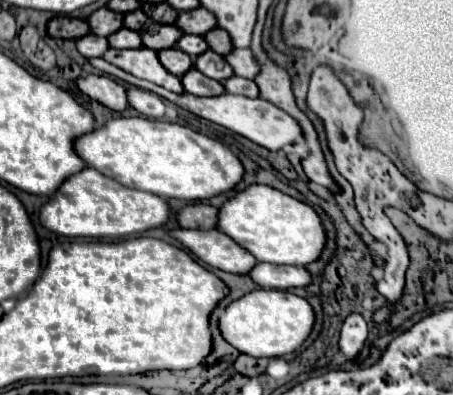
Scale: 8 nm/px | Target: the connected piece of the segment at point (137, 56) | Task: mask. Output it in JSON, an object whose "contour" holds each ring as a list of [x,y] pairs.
{"contour":[[[109,48],[103,56],[103,60],[107,60],[109,64],[115,64],[117,68],[149,80],[153,84],[159,84],[171,92],[183,92],[181,80],[177,76],[173,76],[171,72],[167,72],[161,62],[157,60],[157,52],[149,50],[149,48],[133,48],[133,50],[113,50]]]}

